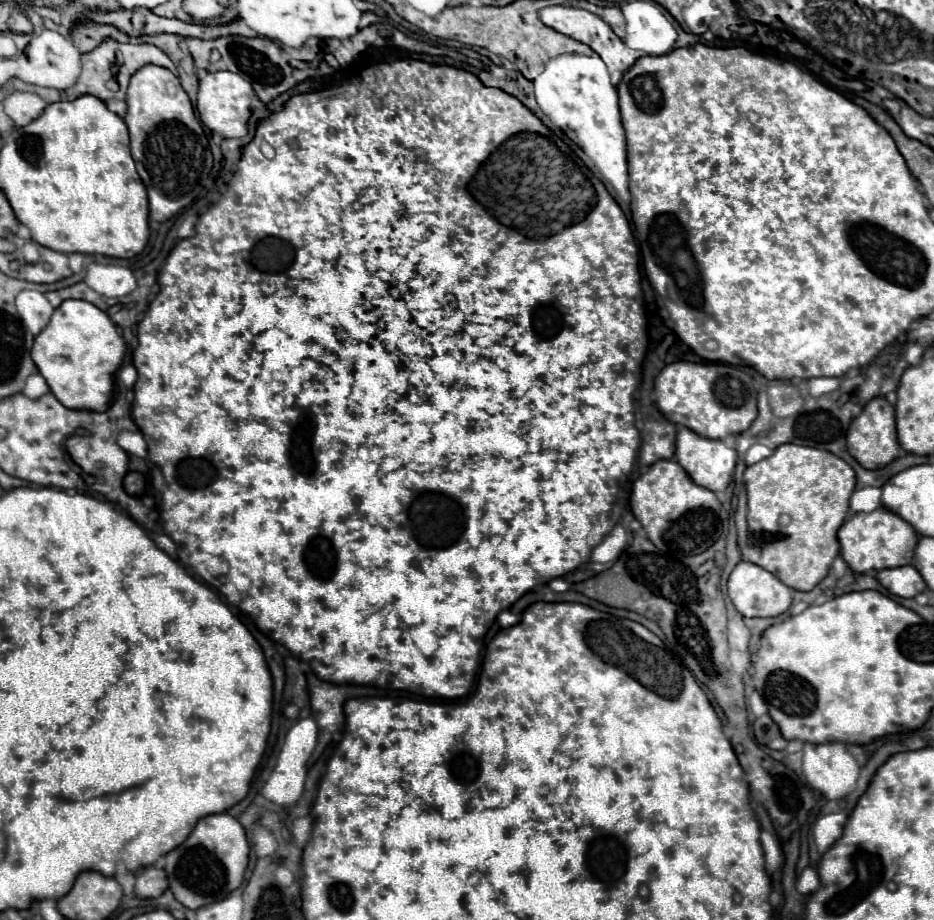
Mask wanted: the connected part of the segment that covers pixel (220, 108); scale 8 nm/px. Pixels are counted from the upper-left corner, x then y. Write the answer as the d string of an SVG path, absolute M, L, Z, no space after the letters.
M216 71L216 73L204 73L200 79L200 91L198 91L198 103L196 109L200 113L202 123L218 133L224 139L230 137L244 137L248 133L248 119L250 119L250 103L254 99L252 85L242 79L236 73L230 71Z

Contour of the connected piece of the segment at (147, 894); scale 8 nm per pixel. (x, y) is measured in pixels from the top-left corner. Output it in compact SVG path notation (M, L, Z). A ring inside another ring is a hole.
M146 867L138 873L136 877L136 887L134 887L134 895L138 899L156 899L160 897L164 891L168 889L168 879L166 873L162 869L154 869L154 867Z

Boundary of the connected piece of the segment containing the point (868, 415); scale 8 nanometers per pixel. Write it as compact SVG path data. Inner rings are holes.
M872 399L862 413L850 423L848 429L848 453L864 467L864 469L882 469L892 463L900 455L900 445L896 437L896 421L894 421L894 407L884 399Z

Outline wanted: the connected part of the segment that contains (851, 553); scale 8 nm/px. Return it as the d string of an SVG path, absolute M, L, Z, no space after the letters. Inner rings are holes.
M880 507L872 513L856 513L850 519L846 519L838 531L838 541L842 549L840 555L844 557L848 567L856 575L866 575L866 573L878 573L880 569L910 565L914 557L918 533L902 517Z

